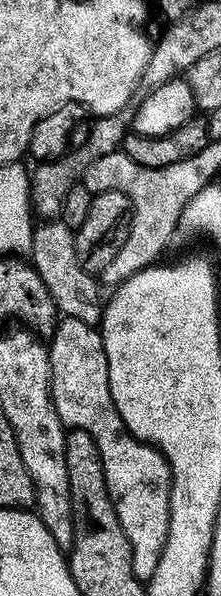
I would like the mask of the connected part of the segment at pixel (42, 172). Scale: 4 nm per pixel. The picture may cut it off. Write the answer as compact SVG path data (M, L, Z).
M131 106L108 116L98 117L94 121L96 124L91 129L89 129L90 127L86 129L86 132L88 131L87 141L84 144L76 143L67 153L56 160L36 163L34 165L35 172L33 168L29 176L31 182L29 208L31 212L39 218L58 217L61 206L65 202L65 194L69 194L69 190L73 190L73 186L82 181L85 170L89 170L89 166L93 162L97 162L97 158L105 158L105 154L120 151L127 133L132 131L134 119L135 110Z

